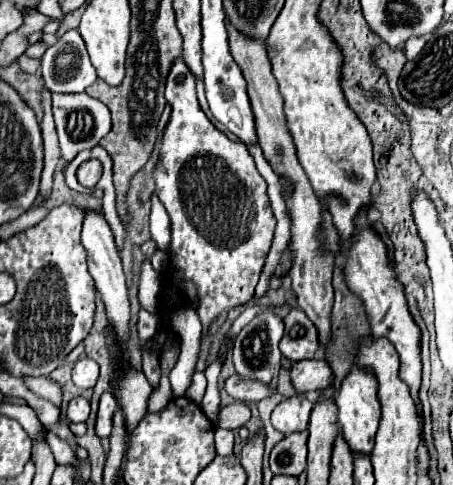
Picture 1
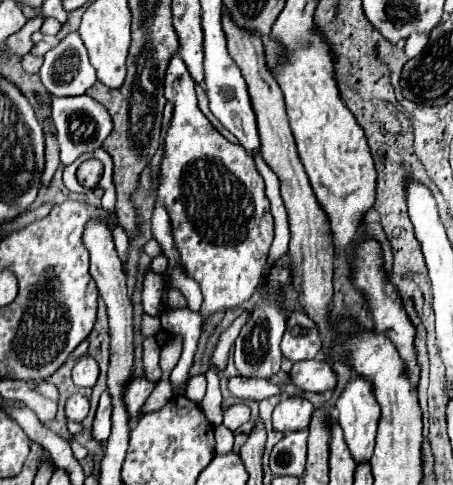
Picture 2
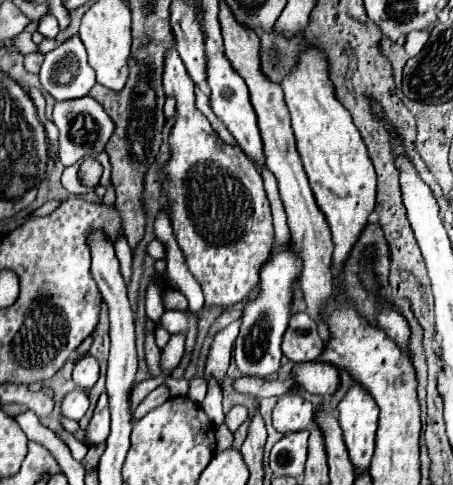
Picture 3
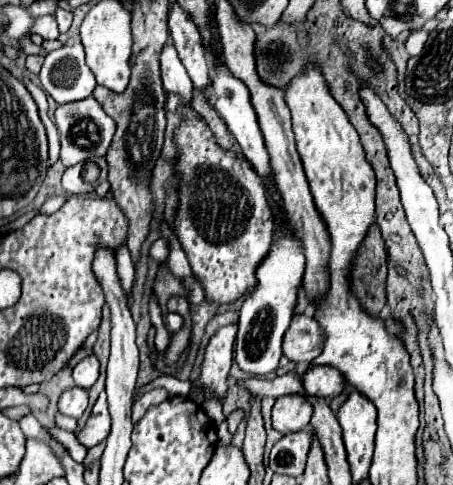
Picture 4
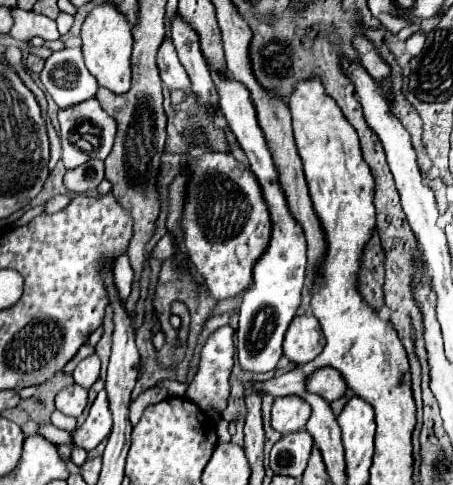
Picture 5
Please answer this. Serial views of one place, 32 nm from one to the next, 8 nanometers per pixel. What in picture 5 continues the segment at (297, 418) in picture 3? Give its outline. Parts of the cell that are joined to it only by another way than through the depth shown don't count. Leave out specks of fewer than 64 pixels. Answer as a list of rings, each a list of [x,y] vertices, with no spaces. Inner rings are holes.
[[[300,396],[276,398],[272,406],[272,428],[280,434],[298,432],[306,426],[310,412],[310,404]]]

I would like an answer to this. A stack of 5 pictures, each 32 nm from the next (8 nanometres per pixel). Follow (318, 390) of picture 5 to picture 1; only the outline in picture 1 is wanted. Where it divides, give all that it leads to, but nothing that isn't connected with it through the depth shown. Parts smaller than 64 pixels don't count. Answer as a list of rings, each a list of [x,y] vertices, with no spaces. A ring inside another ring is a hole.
[[[300,360],[294,362],[290,368],[292,386],[298,394],[304,394],[308,390],[322,390],[332,384],[332,370],[326,360]]]

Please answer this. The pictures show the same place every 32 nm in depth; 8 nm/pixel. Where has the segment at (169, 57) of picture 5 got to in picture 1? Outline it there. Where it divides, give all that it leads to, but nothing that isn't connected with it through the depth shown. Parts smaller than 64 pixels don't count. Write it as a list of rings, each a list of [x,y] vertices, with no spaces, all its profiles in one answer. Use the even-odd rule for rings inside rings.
[[[180,58],[168,74],[166,102],[172,106],[172,114],[162,134],[154,182],[172,222],[172,240],[158,314],[168,318],[188,306],[180,284],[192,282],[198,290],[196,312],[202,322],[202,338],[206,338],[208,328],[222,312],[252,300],[272,246],[276,218],[266,194],[266,180],[256,170],[254,158],[244,144],[232,142],[206,118],[196,98],[196,78]]]

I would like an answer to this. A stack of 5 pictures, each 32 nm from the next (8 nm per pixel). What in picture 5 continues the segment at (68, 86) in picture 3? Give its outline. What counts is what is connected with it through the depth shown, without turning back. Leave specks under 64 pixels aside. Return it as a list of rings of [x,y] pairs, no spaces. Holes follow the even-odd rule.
[[[80,46],[52,52],[40,72],[40,80],[60,108],[94,98],[98,90],[96,78],[84,64]]]

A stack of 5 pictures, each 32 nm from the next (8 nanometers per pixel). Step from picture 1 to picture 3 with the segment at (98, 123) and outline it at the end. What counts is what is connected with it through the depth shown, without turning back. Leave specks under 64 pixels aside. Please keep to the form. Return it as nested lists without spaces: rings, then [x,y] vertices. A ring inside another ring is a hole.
[[[82,96],[80,100],[60,100],[60,102],[56,102],[52,122],[60,130],[58,160],[64,166],[78,162],[82,156],[94,156],[94,154],[102,152],[110,134],[114,132],[114,122],[104,112],[104,108],[90,96]]]

